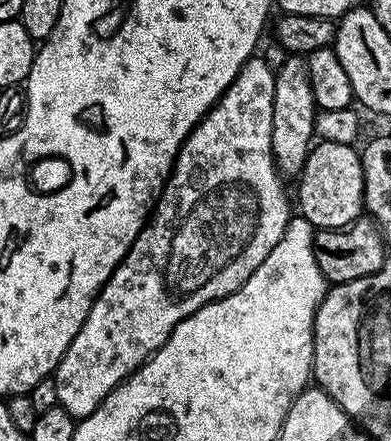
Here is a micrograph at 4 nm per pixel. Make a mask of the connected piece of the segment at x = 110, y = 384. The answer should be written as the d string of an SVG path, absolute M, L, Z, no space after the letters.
M258 54L251 56L249 62L240 70L240 74L236 74L232 86L228 86L228 90L218 99L218 103L211 108L210 113L196 125L189 138L183 142L181 150L178 151L174 169L170 171L170 177L162 191L162 197L155 204L146 227L143 228L142 233L136 238L136 242L128 250L128 254L122 259L122 265L110 275L110 281L102 287L98 297L94 300L94 305L84 326L76 334L76 338L72 338L64 358L54 369L52 379L56 386L56 398L62 408L68 410L68 414L72 414L76 418L92 414L92 410L96 410L96 406L100 406L100 402L117 384L128 379L170 337L172 330L181 320L188 318L206 304L211 304L214 300L223 300L225 296L235 292L254 273L256 266L260 266L260 262L264 262L264 258L268 258L268 254L272 254L272 246L276 246L276 242L280 242L284 230L290 224L292 200L291 197L290 200L286 197L286 188L282 185L285 184L283 177L279 176L278 167L275 166L272 158L272 94L274 93L275 69L272 64L270 68L269 62L261 60L260 56Z

